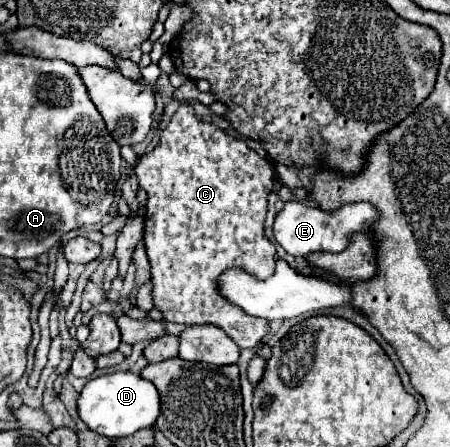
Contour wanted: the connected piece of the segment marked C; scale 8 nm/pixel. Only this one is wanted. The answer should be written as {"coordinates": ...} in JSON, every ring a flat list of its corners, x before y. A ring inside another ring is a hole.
{"coordinates":[[181,103,179,109,175,111,173,119,169,121,169,125,163,129,161,133,161,139,157,143,157,147,147,153,147,155,141,155,137,167,135,167,135,175,137,175,137,181,139,181,139,187,143,187,147,191,147,217,145,217,145,249,147,249,147,257,149,257,149,263,151,263,151,283,153,283,153,289,151,289,151,297,153,297,153,303,155,307,163,313,163,319,165,321,171,321,171,323,183,323,183,325,205,325,205,323,213,323,217,327,221,327,227,335,231,335,231,339,241,347,259,347,263,343,263,337,269,335,271,331,271,323,267,319,259,319,259,317,251,317,247,315,241,307,229,303,221,291,219,291,219,275,225,271,225,269,249,269,249,273,255,275,255,279,267,279,273,275,275,271,275,247,273,243,265,237,265,229,263,229,263,223,265,223,265,213,267,213,267,195,271,193,273,189,273,167,269,161,261,159,251,147,247,147,247,143,243,139,237,139,233,135,229,135,227,131,215,127,213,123,205,123,201,119,197,119,195,115,195,109,191,103]]}

